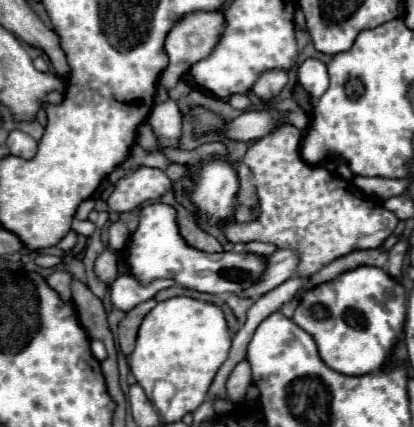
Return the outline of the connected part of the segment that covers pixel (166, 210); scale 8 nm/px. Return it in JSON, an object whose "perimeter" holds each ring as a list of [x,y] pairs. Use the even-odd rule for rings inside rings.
{"perimeter":[[[163,203],[145,205],[139,211],[139,227],[131,233],[127,243],[127,265],[129,273],[137,281],[143,281],[143,285],[149,285],[155,279],[175,279],[181,287],[203,293],[239,293],[253,285],[265,269],[265,261],[249,253],[203,253],[191,249],[179,233],[175,209]]]}

